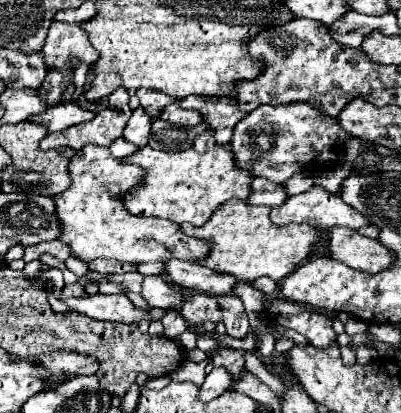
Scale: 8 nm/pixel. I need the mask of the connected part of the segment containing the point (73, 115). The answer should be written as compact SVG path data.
M58 103L50 109L46 109L44 113L32 115L28 121L46 127L48 131L62 131L66 127L78 125L78 123L86 123L94 117L92 111L84 111L78 107L78 103Z

